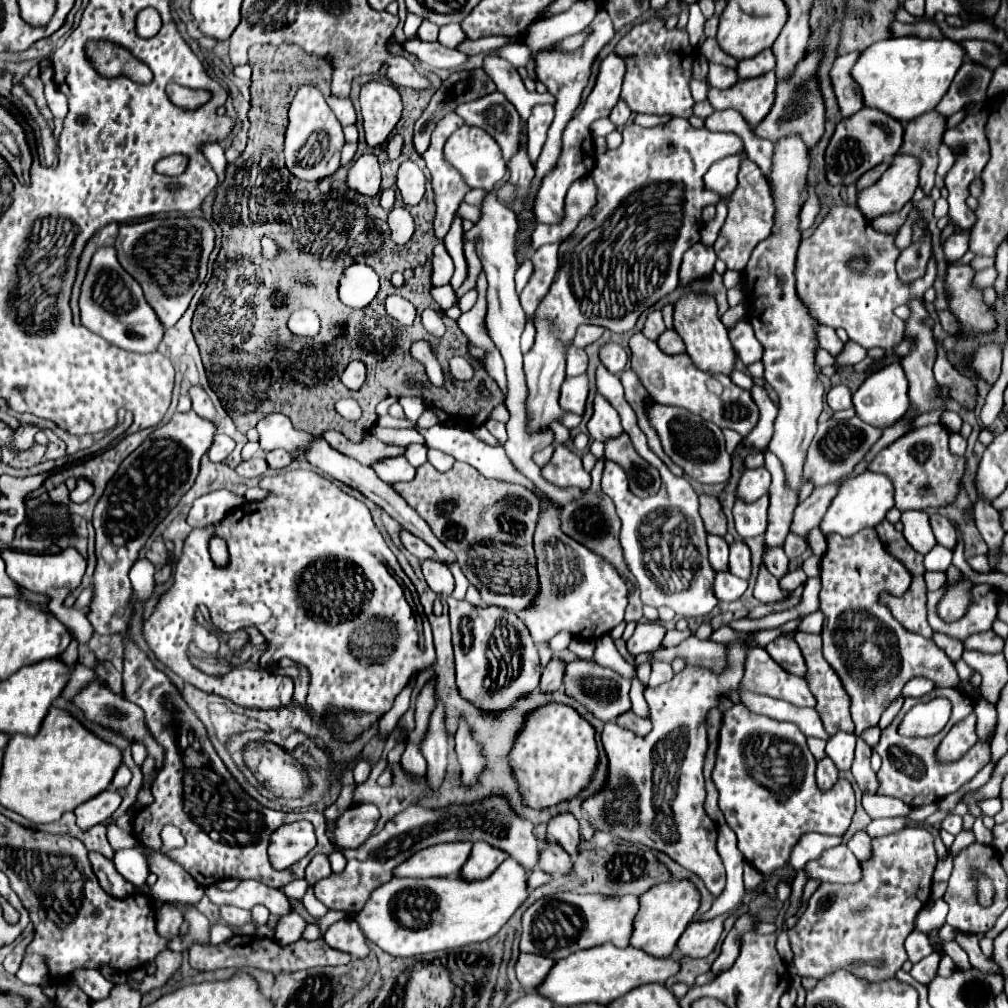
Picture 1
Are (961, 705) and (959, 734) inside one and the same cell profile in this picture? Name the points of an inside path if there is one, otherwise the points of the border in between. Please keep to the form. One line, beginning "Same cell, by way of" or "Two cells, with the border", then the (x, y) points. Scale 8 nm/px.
Two cells, with the border (974, 713), (962, 719), (962, 721), (958, 721), (948, 731), (948, 734), (938, 745), (937, 751)

